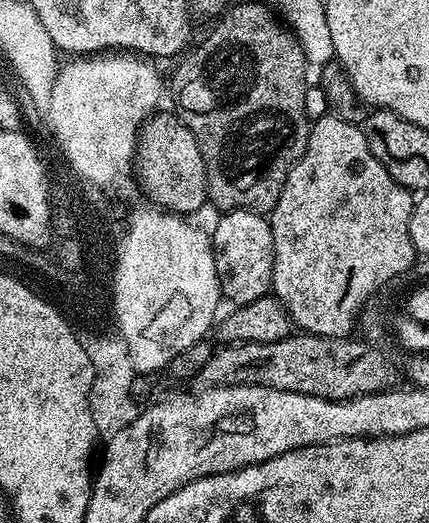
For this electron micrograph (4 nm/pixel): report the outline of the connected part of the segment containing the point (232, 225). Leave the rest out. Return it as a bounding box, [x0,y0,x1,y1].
[210,211,272,305]

